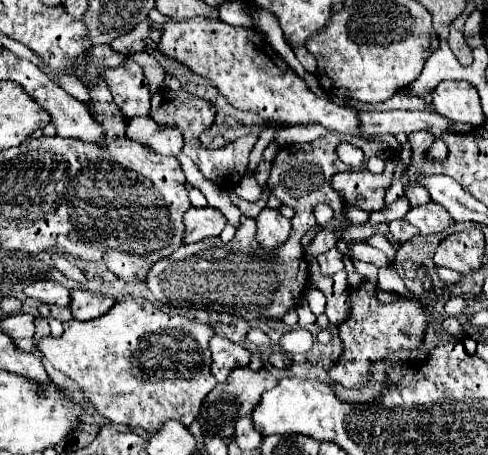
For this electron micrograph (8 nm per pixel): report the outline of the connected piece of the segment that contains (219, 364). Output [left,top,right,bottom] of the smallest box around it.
[210,336,250,382]

